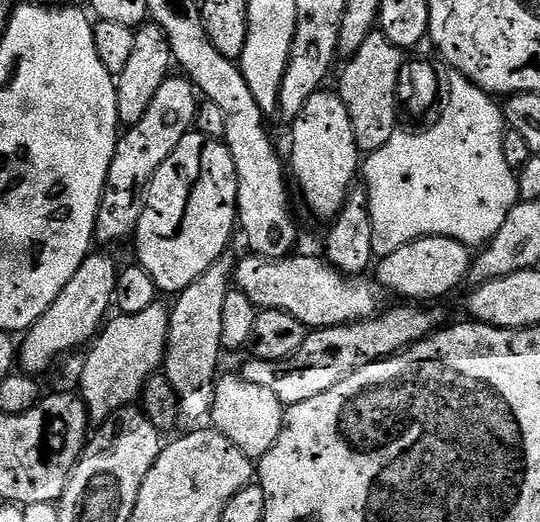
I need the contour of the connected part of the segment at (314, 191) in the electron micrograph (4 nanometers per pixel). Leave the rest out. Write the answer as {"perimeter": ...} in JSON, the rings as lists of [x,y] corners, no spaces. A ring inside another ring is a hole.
{"perimeter":[[[328,89],[318,90],[307,108],[291,123],[293,147],[287,154],[291,174],[301,185],[301,194],[309,205],[309,210],[317,218],[332,220],[337,217],[347,200],[351,187],[359,174],[359,151],[355,144],[355,132],[351,128],[351,116],[343,104],[340,93],[328,94]]]}

